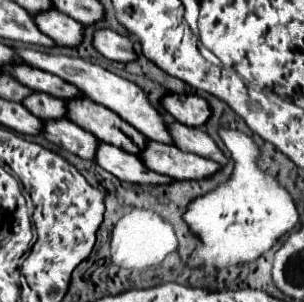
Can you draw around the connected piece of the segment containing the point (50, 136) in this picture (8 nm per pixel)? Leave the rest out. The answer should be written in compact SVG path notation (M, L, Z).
M68 118L44 120L40 134L48 142L52 142L52 144L56 144L56 146L60 146L60 148L64 148L64 150L68 150L68 152L72 152L80 158L94 160L94 150L96 150L96 144L98 144L96 136L92 136L84 128L76 126Z

